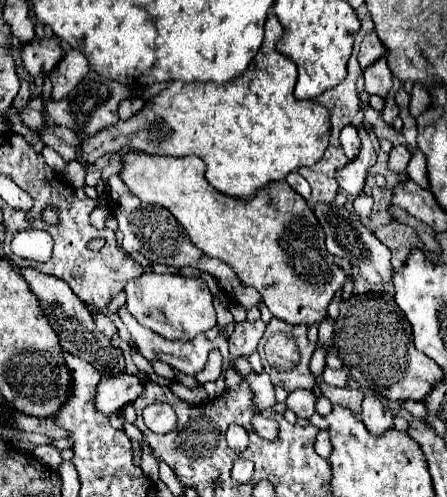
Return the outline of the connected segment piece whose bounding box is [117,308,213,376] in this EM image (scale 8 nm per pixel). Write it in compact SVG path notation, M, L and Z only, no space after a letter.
M119 308L117 314L123 320L123 324L127 326L131 340L139 346L141 354L147 360L163 360L169 366L181 370L183 374L191 374L191 376L197 374L205 366L207 354L213 348L213 342L209 342L205 338L205 334L195 336L189 342L175 342L175 340L167 340L167 338L143 328L129 314L127 308Z

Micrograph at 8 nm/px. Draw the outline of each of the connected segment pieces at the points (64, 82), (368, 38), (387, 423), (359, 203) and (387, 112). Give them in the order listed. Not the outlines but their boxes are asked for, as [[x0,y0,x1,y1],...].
[[49,48,89,100],[359,32,387,68],[361,396,393,434],[353,194,373,218],[381,96,399,124]]

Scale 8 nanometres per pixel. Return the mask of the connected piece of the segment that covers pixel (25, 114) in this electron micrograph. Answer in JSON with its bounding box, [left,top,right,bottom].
[19,96,45,130]

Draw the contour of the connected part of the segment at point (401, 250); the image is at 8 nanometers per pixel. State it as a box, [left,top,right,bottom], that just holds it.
[375,222,421,270]

